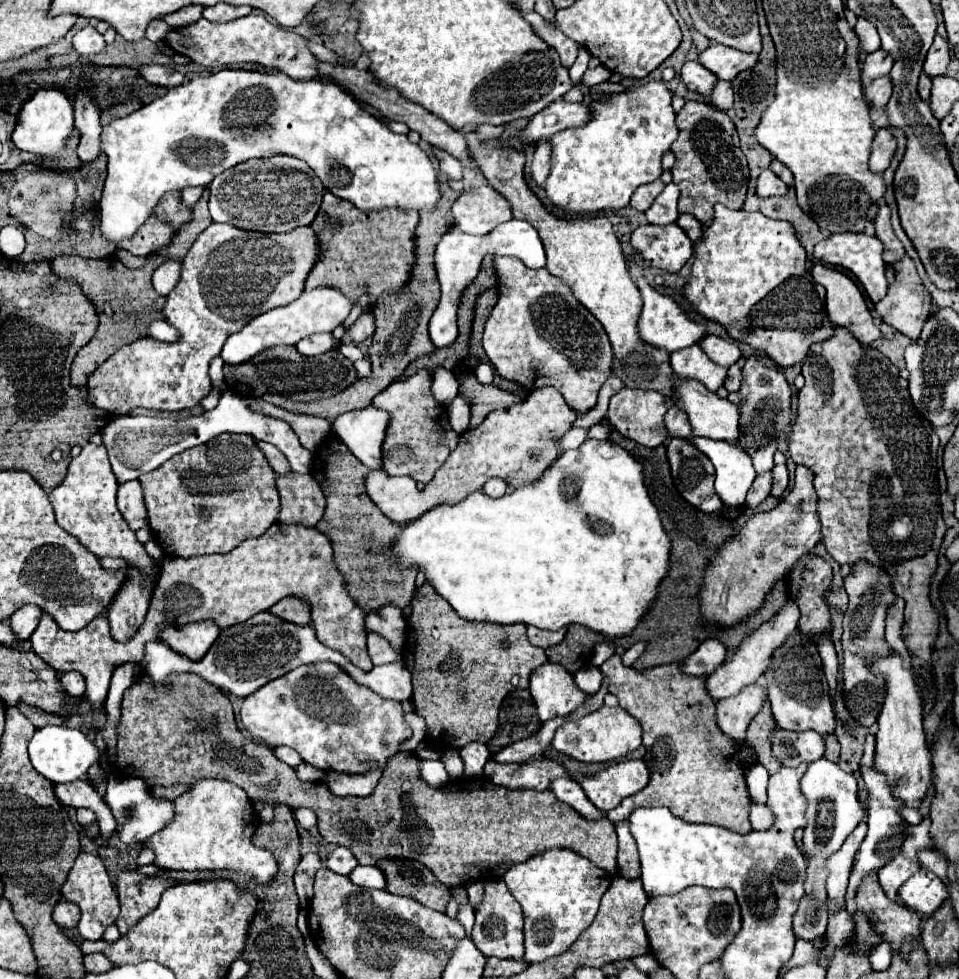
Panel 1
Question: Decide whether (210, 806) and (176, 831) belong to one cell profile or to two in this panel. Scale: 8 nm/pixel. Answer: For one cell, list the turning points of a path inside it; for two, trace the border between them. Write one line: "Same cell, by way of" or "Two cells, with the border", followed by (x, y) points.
Same cell, by way of (202, 806)

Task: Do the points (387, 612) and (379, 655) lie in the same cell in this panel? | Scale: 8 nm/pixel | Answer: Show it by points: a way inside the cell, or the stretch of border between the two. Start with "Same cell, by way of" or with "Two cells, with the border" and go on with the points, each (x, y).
Two cells, with the border (367, 632), (373, 632), (373, 634), (378, 634), (381, 635), (383, 638), (386, 638), (387, 642), (390, 642), (391, 646), (398, 653), (401, 653)

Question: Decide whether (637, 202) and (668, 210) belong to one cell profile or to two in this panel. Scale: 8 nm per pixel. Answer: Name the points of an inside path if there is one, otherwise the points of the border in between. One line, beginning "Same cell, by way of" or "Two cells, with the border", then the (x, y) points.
Two cells, with the border (645, 212), (648, 209), (650, 209), (651, 206), (653, 206), (654, 201), (660, 196), (660, 193), (662, 193), (662, 191), (665, 189), (665, 185)

